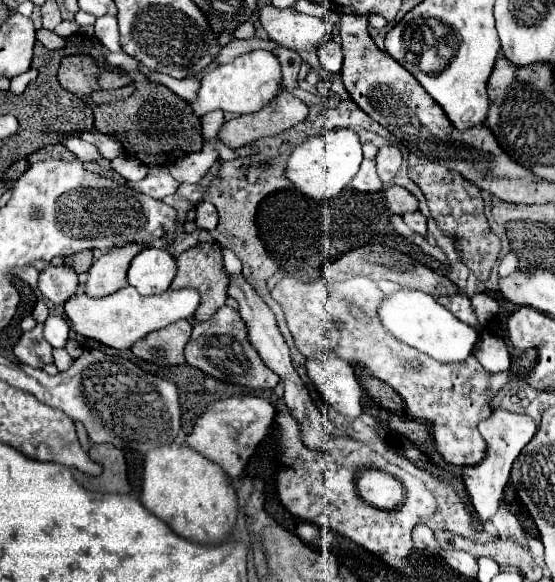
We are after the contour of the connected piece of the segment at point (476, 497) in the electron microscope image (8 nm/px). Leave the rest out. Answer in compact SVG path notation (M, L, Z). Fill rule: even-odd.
M497 408L491 412L491 416L483 422L479 422L479 432L487 442L487 452L485 458L475 464L475 466L465 466L463 468L463 484L465 490L469 494L469 500L475 508L475 514L481 522L487 522L495 516L499 504L501 504L501 496L503 496L503 488L509 480L509 472L511 472L511 464L513 460L519 456L519 452L525 448L525 444L529 444L529 440L533 438L533 434L537 432L537 422L523 412L511 412L505 408Z

